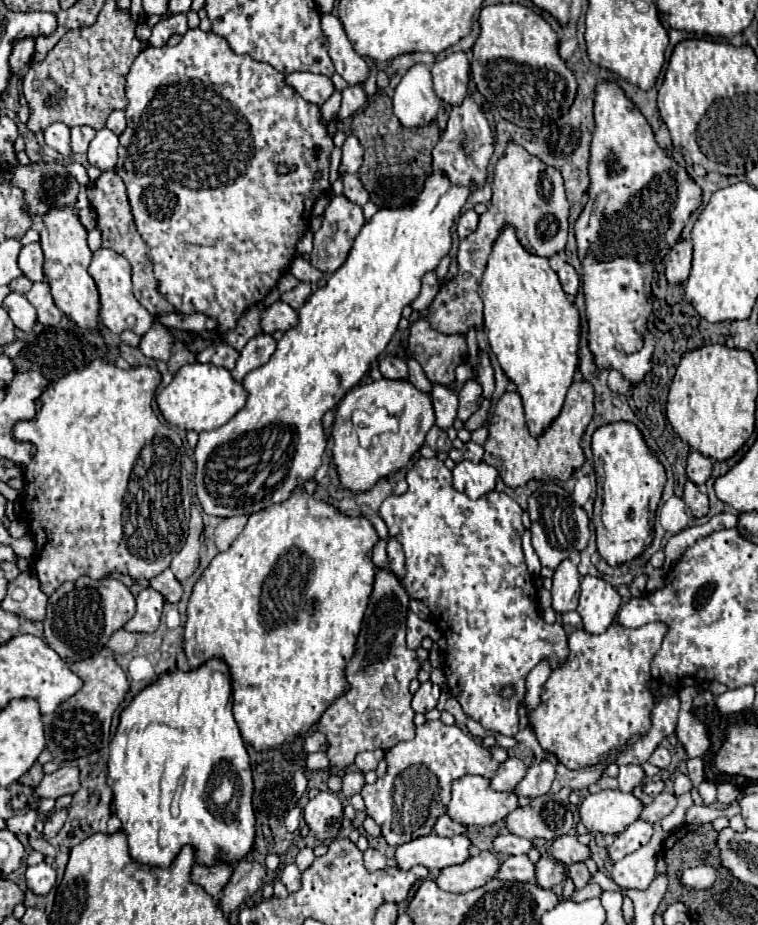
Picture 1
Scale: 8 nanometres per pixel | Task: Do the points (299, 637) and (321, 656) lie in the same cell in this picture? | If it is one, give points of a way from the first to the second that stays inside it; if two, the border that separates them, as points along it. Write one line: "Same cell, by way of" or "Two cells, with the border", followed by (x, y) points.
Same cell, by way of (318, 652)

